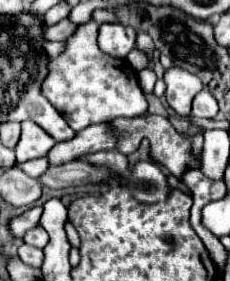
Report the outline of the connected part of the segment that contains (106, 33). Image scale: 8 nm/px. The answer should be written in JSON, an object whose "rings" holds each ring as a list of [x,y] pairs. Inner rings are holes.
{"rings":[[[101,24],[99,46],[113,58],[125,58],[135,48],[135,30],[123,24]]]}

